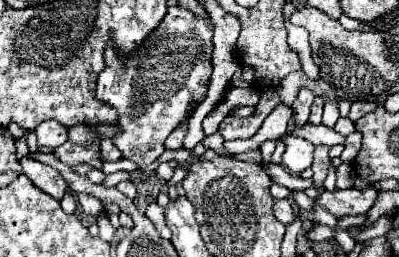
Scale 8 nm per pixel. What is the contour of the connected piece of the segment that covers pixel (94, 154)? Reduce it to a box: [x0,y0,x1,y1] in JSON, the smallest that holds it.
[54,141,102,169]

